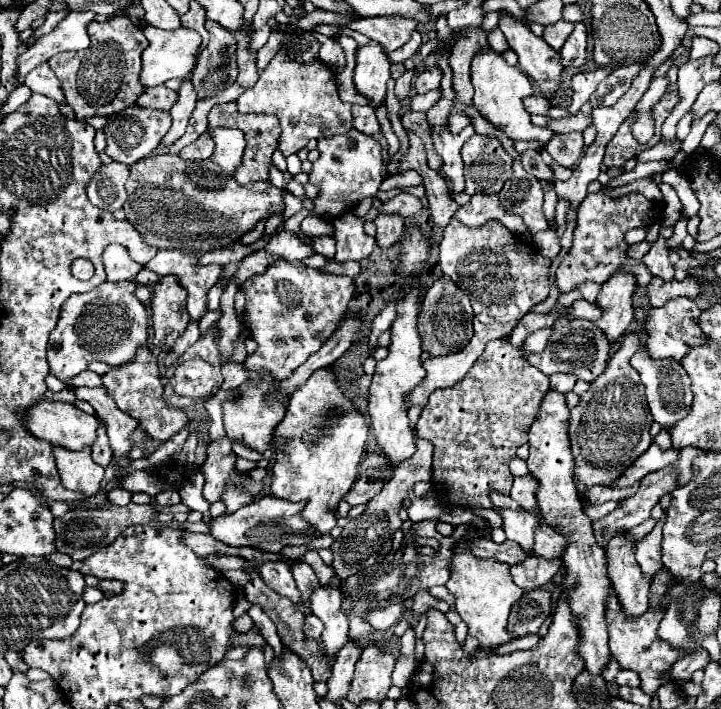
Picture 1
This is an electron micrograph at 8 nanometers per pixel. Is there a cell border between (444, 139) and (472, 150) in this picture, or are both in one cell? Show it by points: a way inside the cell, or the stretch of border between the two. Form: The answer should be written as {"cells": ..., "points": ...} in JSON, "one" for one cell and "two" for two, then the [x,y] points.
{"cells":"two","points":[[464,191],[464,161],[461,155],[461,151],[463,145],[467,142],[467,139],[470,139],[473,135],[476,134]]}

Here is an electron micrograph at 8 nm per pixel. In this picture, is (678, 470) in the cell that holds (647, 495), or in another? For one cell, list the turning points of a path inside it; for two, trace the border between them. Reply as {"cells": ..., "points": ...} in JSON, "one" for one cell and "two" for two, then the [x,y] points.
{"cells":"one","points":[[662,483]]}

